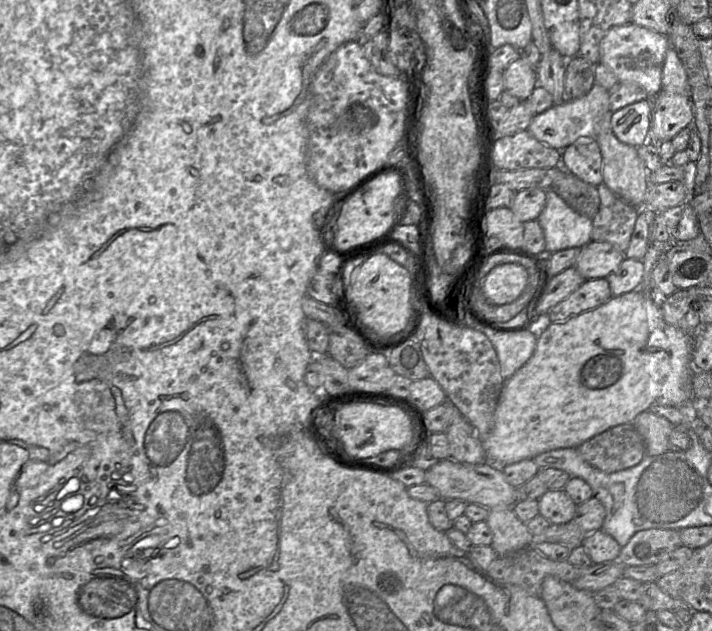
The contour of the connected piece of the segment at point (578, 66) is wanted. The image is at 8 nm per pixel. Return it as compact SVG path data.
M579 55L567 59L563 101L580 98L590 91L595 84L595 65Z

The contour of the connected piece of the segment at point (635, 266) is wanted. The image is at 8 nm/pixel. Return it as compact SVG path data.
M624 258L606 279L613 296L619 296L641 288L644 283L644 264L640 259Z

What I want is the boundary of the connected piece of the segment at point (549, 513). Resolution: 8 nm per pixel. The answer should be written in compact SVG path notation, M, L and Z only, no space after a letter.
M564 489L548 490L538 501L539 514L550 524L565 524L572 521L578 507Z

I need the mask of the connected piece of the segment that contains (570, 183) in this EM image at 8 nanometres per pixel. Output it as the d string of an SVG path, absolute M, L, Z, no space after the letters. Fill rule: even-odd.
M563 170L551 184L564 202L576 213L593 219L600 206L597 186L591 185L572 173Z

